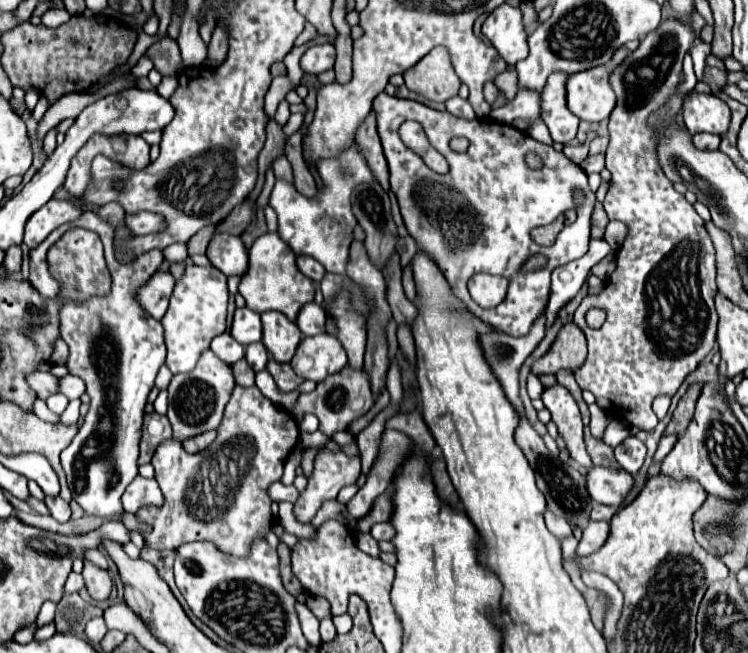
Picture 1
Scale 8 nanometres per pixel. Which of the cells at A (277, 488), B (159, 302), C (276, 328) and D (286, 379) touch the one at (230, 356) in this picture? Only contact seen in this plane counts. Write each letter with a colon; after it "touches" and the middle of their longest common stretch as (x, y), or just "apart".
A: apart
B: apart
C: apart
D: apart

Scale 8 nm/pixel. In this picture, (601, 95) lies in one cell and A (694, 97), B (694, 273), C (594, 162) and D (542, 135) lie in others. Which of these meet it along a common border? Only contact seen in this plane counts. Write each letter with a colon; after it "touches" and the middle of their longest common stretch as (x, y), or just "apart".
A: apart
B: touches (614, 92)
C: apart
D: apart

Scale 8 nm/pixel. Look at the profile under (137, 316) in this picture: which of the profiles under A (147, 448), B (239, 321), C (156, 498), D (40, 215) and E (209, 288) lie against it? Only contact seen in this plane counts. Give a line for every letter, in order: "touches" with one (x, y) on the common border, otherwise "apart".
A: touches (139, 444)
B: apart
C: touches (124, 492)
D: touches (56, 228)
E: touches (164, 341)

